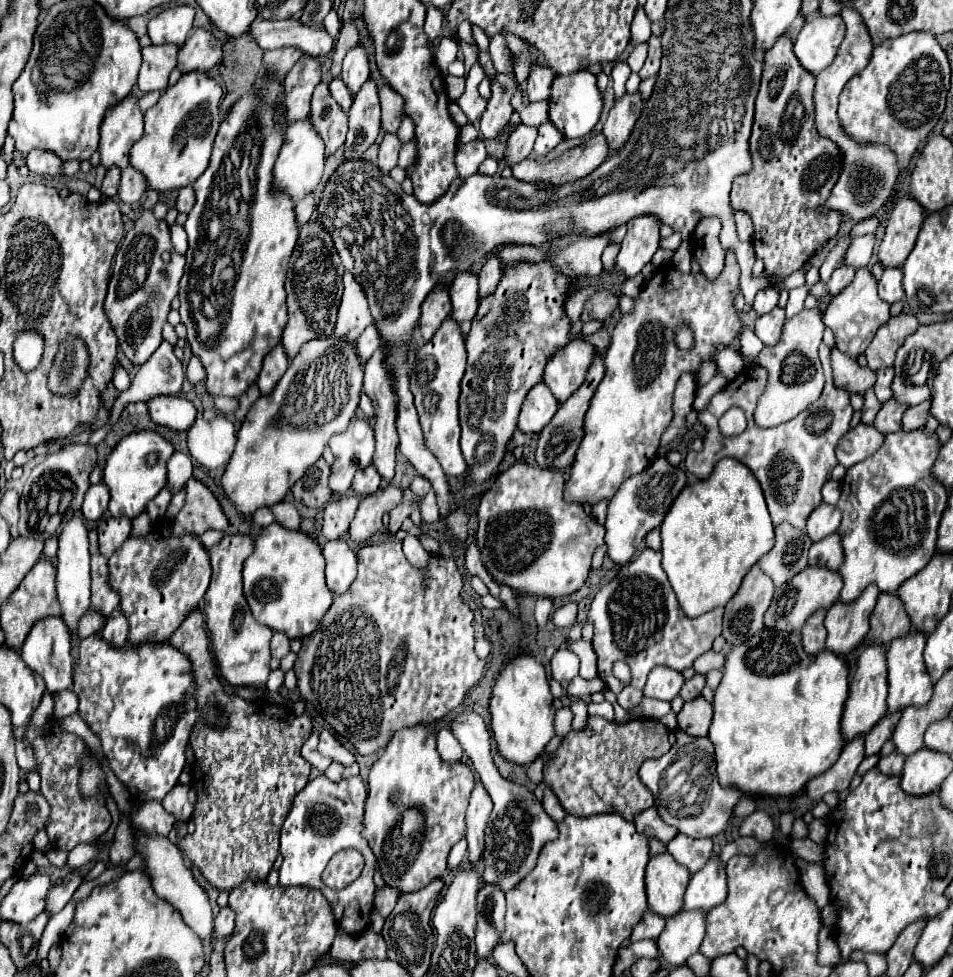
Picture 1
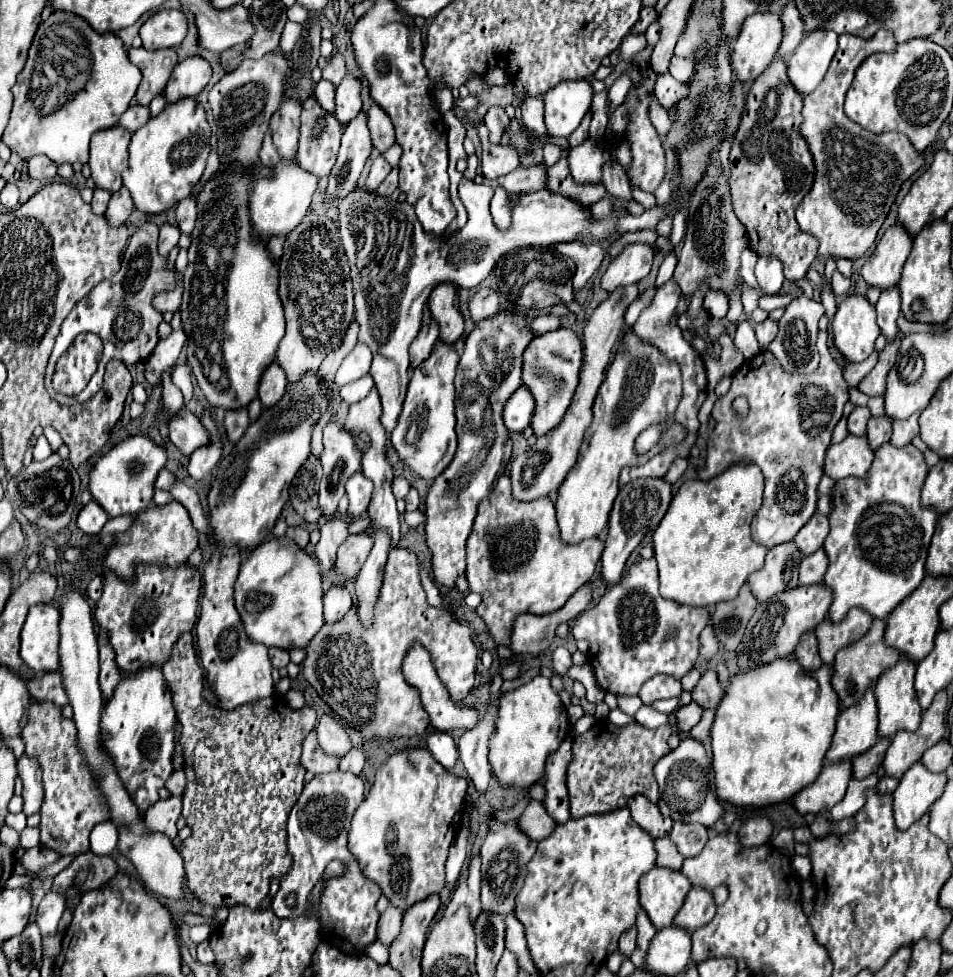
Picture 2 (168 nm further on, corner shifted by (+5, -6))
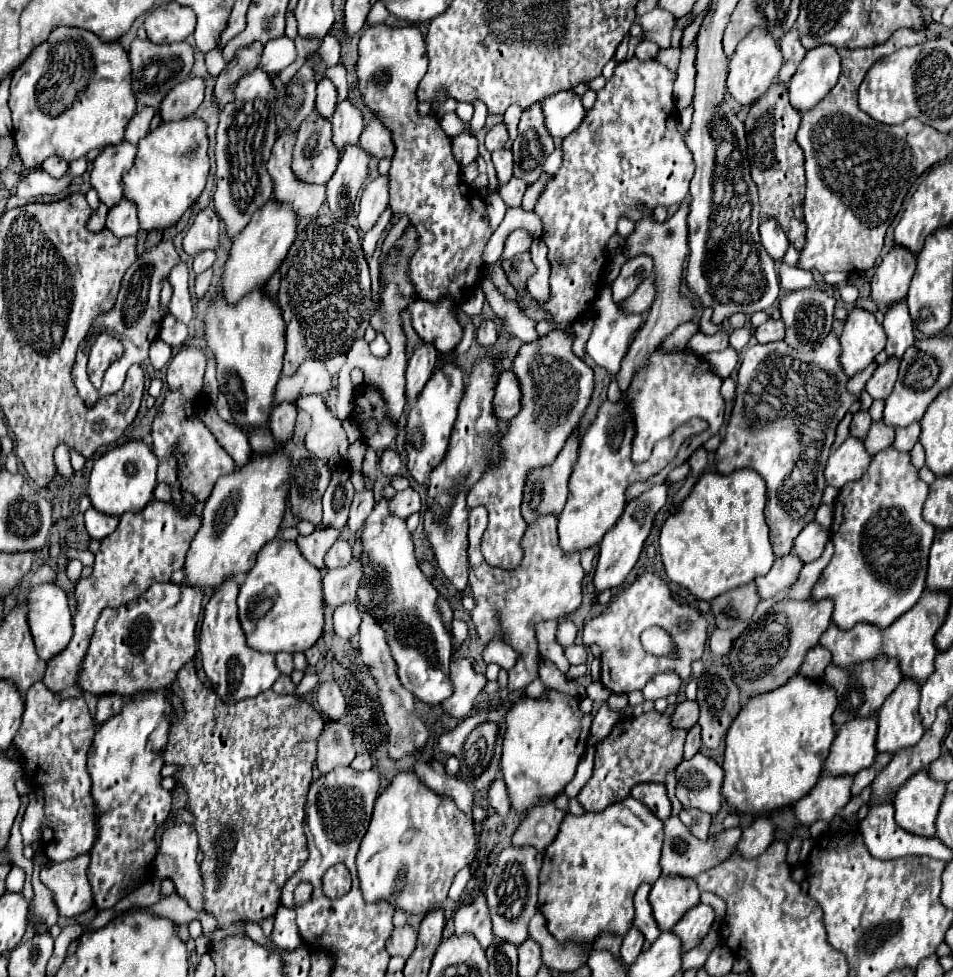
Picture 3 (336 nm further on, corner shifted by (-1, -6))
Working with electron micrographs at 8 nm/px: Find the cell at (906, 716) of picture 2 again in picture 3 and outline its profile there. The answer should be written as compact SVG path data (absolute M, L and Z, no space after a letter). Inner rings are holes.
M903 677L897 691L879 709L879 731L877 731L877 751L895 753L903 747L915 745L925 727L921 715L917 715L917 695L919 683L911 677Z

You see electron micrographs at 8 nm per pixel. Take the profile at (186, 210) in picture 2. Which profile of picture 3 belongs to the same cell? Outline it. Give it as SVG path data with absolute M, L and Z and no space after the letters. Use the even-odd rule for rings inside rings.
M205 207L197 213L193 225L189 227L183 249L189 255L197 255L203 249L217 249L219 245L219 217L213 207Z

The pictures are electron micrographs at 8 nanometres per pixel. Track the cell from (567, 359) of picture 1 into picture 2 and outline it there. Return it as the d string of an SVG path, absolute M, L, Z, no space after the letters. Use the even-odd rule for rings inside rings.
M555 329L543 333L527 345L523 353L523 385L527 385L527 389L535 399L531 429L537 437L547 435L561 423L579 385L581 365L583 365L583 347L579 337L571 329Z

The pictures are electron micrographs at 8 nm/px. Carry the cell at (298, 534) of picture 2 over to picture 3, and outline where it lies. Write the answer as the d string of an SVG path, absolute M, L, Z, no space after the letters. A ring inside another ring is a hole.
M321 527L321 529L315 529L311 535L299 535L297 537L297 545L303 553L303 557L313 563L315 567L319 567L321 571L325 571L325 563L323 563L323 557L327 553L327 549L333 545L335 539L339 539L343 533L343 529L327 529L327 527Z

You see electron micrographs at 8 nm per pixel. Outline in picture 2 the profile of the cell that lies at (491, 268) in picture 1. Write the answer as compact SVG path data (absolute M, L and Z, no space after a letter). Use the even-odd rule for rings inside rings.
M479 289L469 297L469 313L473 323L493 317L499 311L499 297L493 289Z

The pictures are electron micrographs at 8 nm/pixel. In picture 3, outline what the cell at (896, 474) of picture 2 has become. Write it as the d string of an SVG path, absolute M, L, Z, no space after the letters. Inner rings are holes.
M893 447L877 453L867 473L859 481L841 487L835 499L831 525L831 541L835 547L835 555L825 567L825 573L821 575L817 585L813 587L811 595L813 599L831 597L835 601L833 623L837 627L851 629L855 623L865 621L885 629L919 601L921 593L925 591L929 547L935 537L935 527L921 517L927 493L929 485L919 479L919 469L911 463L911 455L899 453Z

